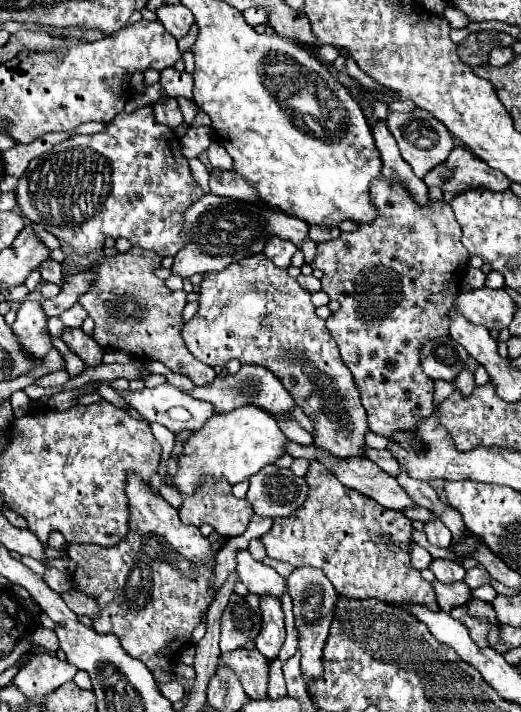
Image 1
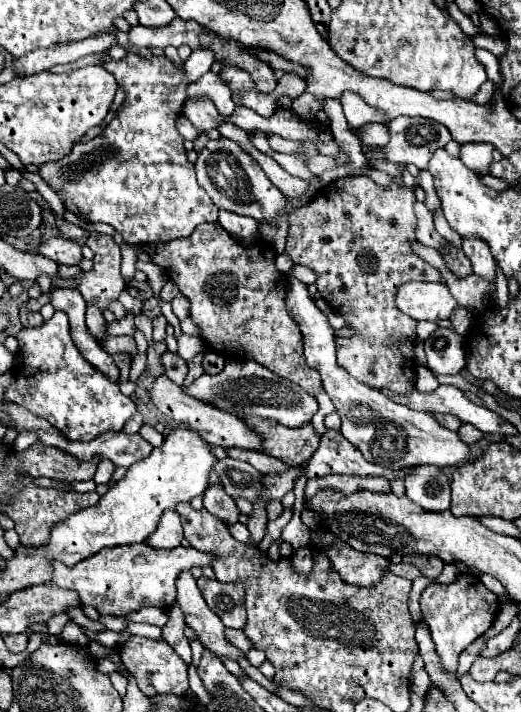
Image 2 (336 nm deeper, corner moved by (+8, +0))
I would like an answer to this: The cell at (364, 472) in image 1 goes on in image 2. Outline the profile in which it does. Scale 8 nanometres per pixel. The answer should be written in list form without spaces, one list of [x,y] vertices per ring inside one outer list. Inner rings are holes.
[[[157,377],[149,389],[149,397],[153,401],[153,405],[157,405],[157,409],[167,415],[169,419],[181,421],[185,425],[189,425],[193,431],[197,431],[201,435],[201,439],[205,439],[211,445],[221,445],[221,447],[241,447],[241,449],[259,449],[259,439],[257,433],[253,433],[243,421],[239,421],[235,415],[225,413],[221,409],[215,409],[209,403],[197,401],[193,397],[189,397],[187,393],[183,393],[183,389],[179,385],[175,385],[171,379],[167,377]]]

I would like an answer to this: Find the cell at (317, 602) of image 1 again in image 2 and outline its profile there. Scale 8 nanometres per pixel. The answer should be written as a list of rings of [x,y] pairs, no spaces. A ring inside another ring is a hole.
[[[301,547],[293,553],[291,557],[293,561],[293,567],[297,573],[309,573],[309,569],[313,567],[313,553],[311,553],[311,547]]]

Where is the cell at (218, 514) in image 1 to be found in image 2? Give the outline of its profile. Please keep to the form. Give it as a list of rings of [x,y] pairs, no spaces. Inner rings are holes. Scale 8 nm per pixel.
[[[173,509],[163,513],[163,519],[159,521],[157,529],[147,537],[147,545],[157,547],[157,549],[173,549],[181,545],[183,541],[183,525],[181,517]]]

